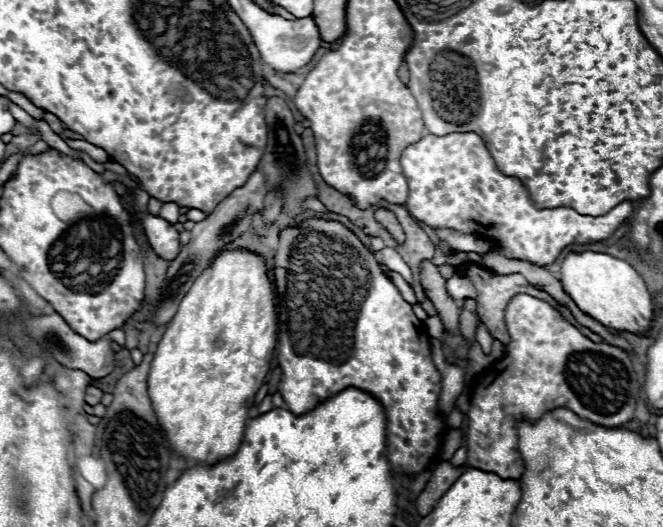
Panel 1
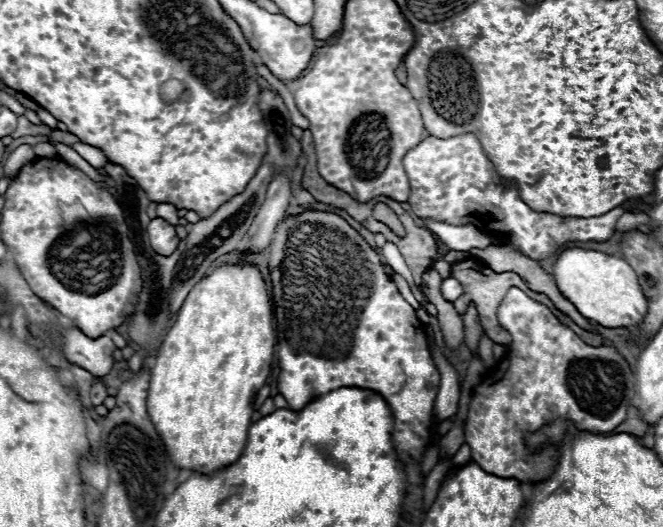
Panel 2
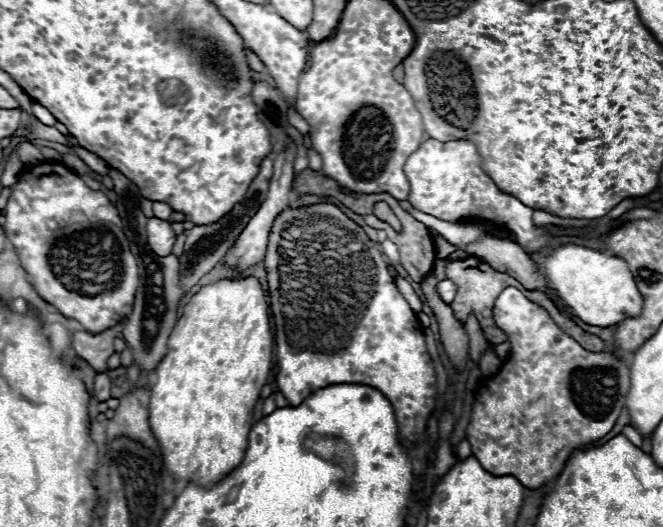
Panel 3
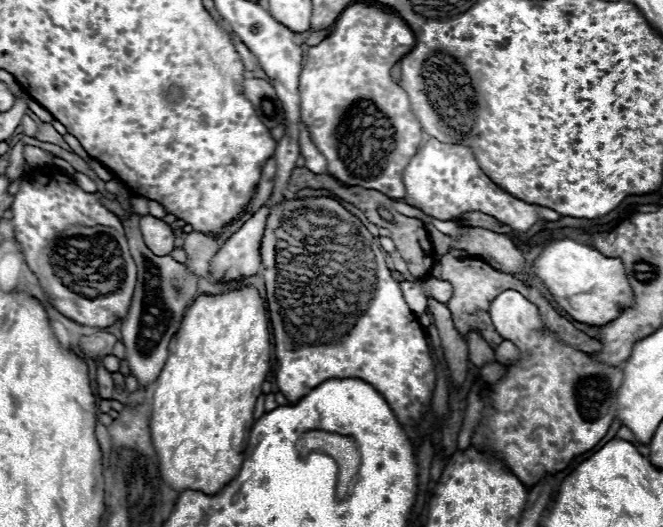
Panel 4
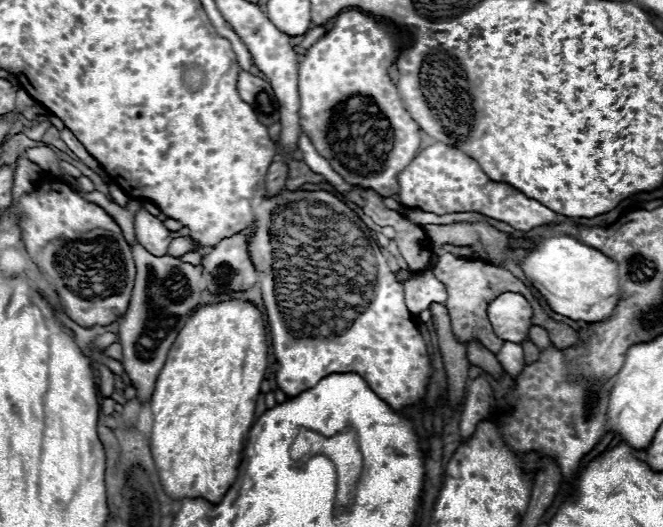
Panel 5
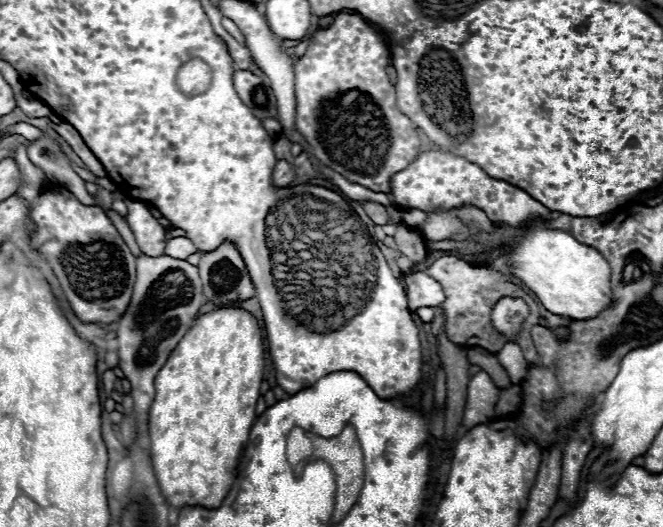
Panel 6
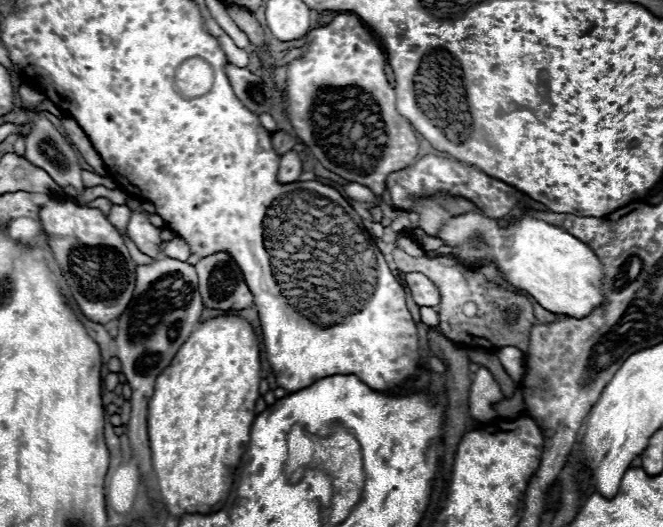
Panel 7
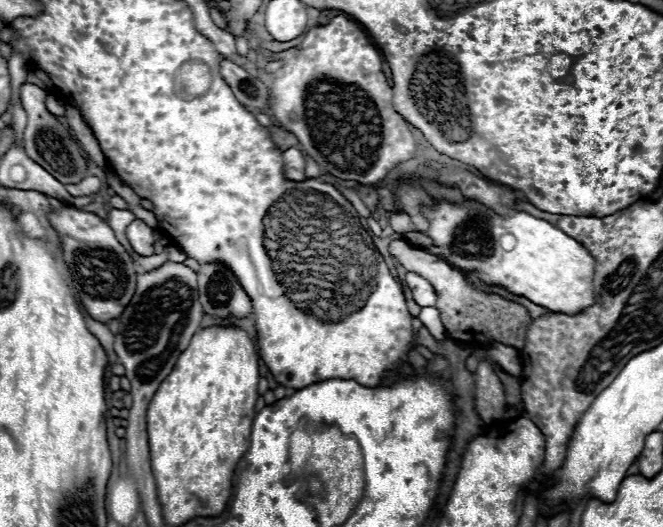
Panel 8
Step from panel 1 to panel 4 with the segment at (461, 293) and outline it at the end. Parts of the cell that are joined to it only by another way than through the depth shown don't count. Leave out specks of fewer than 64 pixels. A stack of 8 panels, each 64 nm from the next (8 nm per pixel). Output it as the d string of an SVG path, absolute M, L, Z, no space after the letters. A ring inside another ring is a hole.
M426 274L424 278L416 282L400 282L402 294L406 298L406 304L414 314L424 314L428 308L428 298L438 298L438 302L446 304L452 296L452 286L444 280L434 278L432 274Z

